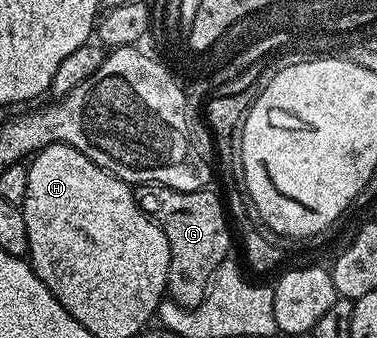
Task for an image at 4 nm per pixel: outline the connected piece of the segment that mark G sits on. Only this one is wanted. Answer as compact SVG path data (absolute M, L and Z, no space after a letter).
M140 185L134 189L134 198L138 200L138 208L153 216L168 239L170 266L166 291L169 300L185 309L195 309L199 305L219 265L231 256L230 233L232 237L232 229L226 226L226 209L222 206L221 199L212 190L213 188L207 187L200 191L176 191L163 185Z

